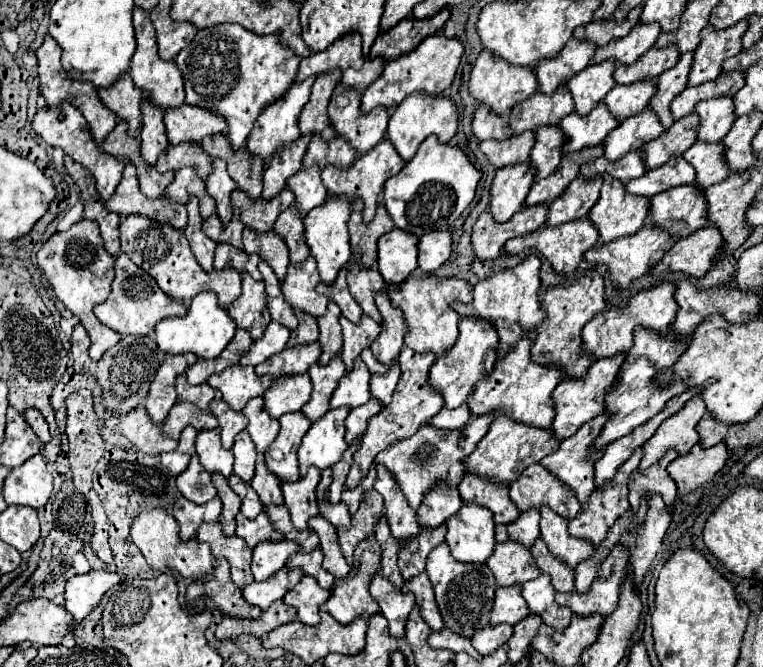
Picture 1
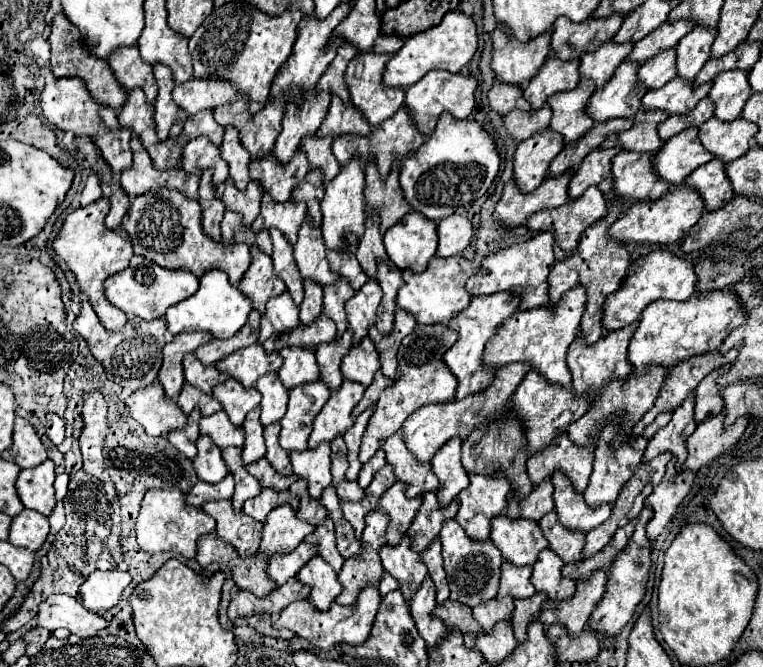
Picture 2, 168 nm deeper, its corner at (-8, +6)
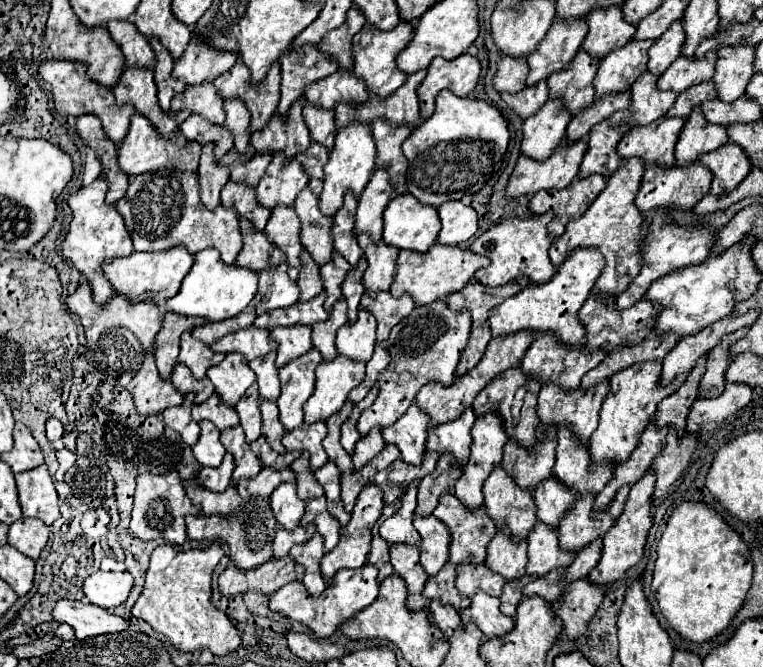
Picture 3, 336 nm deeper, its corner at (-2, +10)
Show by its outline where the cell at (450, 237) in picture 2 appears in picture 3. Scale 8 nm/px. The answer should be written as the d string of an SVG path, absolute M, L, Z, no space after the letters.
M462 201L442 203L442 207L438 207L438 215L442 221L438 243L442 245L460 245L478 231L476 211Z

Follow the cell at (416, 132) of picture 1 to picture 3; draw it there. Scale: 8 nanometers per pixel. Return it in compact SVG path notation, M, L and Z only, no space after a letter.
M462 53L460 57L448 61L448 59L434 59L428 67L428 75L426 79L422 81L422 85L418 87L418 97L420 97L420 119L428 119L432 113L434 113L434 107L436 107L436 95L442 91L442 89L450 89L452 93L456 93L458 97L466 97L478 83L478 77L480 77L480 61L478 57L470 55L470 53Z

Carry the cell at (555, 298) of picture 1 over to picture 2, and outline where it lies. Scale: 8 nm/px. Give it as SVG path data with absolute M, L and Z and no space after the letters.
M608 209L606 219L598 221L596 225L588 227L586 235L582 235L580 245L578 245L578 253L576 255L568 255L564 261L558 261L550 275L548 275L548 285L550 285L550 303L548 307L552 309L554 305L558 305L558 301L562 299L562 295L578 285L582 285L586 289L586 309L580 321L580 331L584 337L586 345L594 345L598 343L602 337L602 325L600 325L600 313L602 313L602 305L606 301L606 297L610 293L614 293L616 289L620 289L628 265L630 265L630 255L624 249L624 245L612 245L612 241L608 241L608 237L604 237L604 233L608 231L608 225L612 221L616 221L620 215L620 209Z

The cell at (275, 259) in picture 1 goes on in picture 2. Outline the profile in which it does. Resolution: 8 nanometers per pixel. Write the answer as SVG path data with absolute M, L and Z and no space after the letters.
M264 195L262 211L256 217L256 221L252 223L252 231L260 233L262 229L268 229L268 231L278 229L288 239L288 243L294 245L298 229L304 223L304 217L306 217L304 205L300 205L292 199L286 203L274 203L268 195Z

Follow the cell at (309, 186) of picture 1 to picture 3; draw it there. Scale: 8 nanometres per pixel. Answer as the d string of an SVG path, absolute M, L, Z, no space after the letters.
M306 103L302 113L304 113L304 119L308 123L312 139L322 141L322 145L332 149L334 137L338 131L336 123L334 123L334 109L322 109L322 107L314 107L314 105Z

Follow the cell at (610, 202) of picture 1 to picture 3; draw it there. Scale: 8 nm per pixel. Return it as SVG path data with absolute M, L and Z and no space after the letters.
M662 117L650 125L632 127L618 143L618 153L622 159L640 157L646 163L658 163L664 167L674 165L674 145L684 127L682 117Z

